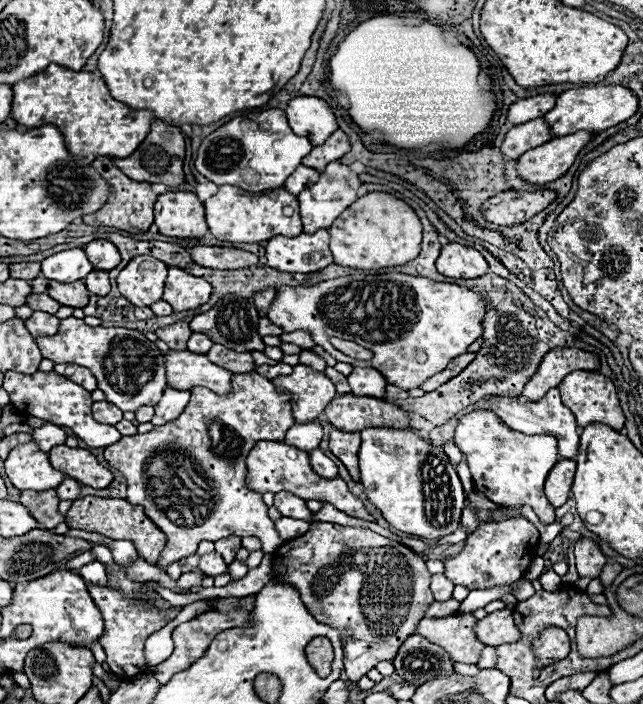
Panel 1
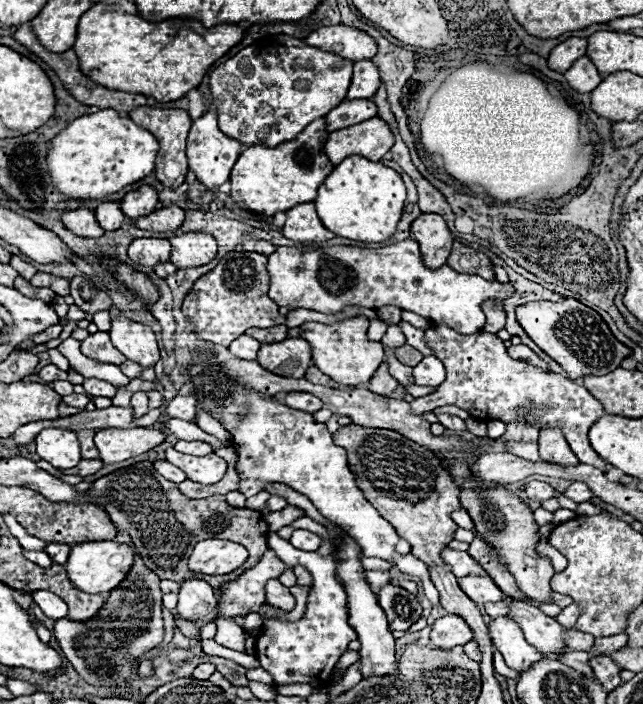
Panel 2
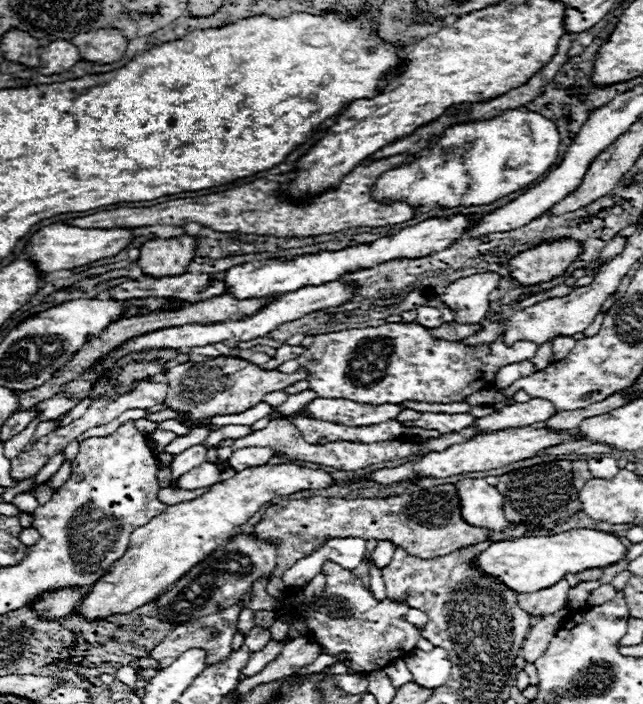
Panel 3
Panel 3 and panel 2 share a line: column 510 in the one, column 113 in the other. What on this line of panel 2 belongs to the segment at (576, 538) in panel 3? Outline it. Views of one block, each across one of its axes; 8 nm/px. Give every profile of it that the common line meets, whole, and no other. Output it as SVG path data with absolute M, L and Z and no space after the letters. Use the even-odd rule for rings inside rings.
M96 540L96 542L80 542L74 544L66 562L66 572L72 584L78 590L88 594L108 594L124 576L128 576L130 566L134 564L134 552L128 544L120 544L114 540Z

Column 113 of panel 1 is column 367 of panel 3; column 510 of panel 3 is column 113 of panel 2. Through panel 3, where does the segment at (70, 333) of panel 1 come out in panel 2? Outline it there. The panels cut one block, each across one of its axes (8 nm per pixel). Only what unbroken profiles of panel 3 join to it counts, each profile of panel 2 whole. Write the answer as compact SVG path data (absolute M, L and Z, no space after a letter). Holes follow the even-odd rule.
M96 332L90 334L88 338L82 340L82 354L100 362L110 362L110 364L124 364L126 356L116 350L110 342L108 332Z

